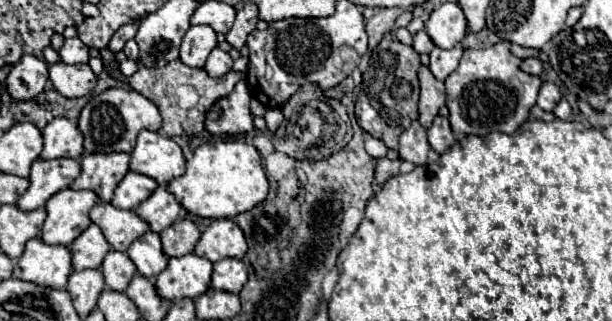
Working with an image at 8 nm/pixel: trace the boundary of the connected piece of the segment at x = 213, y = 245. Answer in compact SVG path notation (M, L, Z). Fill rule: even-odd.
M216 219L200 237L194 253L200 257L220 261L224 257L242 259L246 253L246 239L242 229L232 219Z

